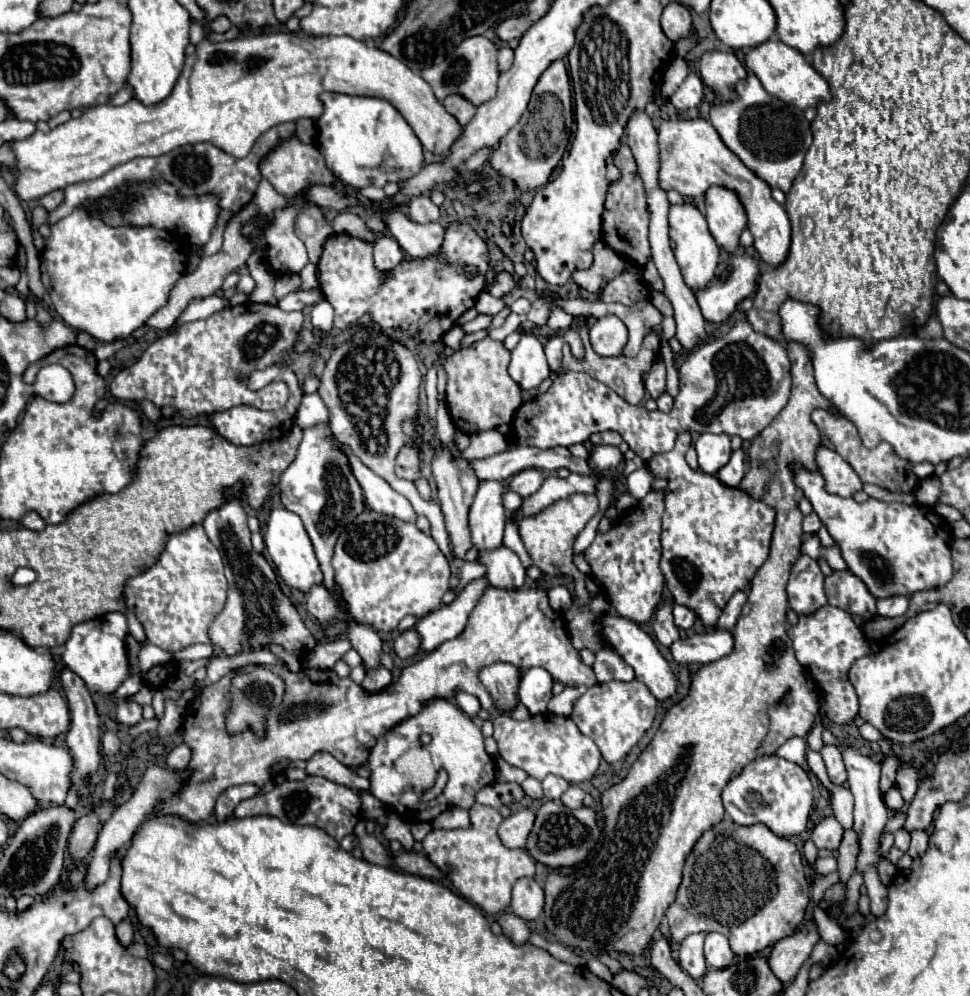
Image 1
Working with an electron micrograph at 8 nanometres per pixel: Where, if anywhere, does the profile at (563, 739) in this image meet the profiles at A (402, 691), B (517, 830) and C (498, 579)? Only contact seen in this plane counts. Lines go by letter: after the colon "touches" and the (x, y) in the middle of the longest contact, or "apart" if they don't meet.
A: touches (557, 714)
B: apart
C: apart

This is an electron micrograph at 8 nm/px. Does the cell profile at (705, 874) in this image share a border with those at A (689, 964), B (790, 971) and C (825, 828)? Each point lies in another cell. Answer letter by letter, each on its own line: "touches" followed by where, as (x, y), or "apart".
A: touches (685, 937)
B: touches (788, 935)
C: apart

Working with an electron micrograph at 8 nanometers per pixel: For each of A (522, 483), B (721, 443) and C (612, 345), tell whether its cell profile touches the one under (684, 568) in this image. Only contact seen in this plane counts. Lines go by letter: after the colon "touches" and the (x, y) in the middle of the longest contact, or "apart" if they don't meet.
A: apart
B: touches (706, 473)
C: apart

